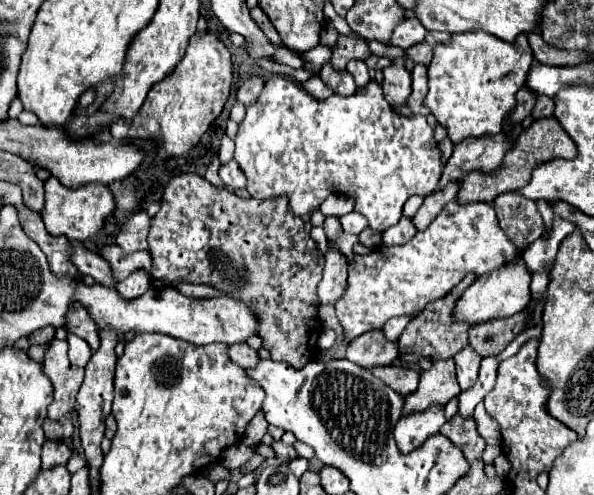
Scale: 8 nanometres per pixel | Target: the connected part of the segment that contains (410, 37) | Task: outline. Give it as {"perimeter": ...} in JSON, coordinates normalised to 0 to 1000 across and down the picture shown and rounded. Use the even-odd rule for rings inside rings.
{"perimeter":[[[687,36],[684,44],[677,44],[667,61],[663,61],[663,77],[657,81],[660,93],[673,93],[680,101],[687,101],[690,93],[710,85],[717,77],[721,61],[714,57],[714,48],[704,36]]]}

